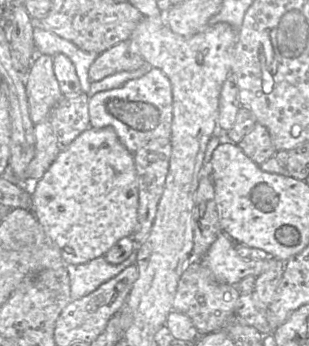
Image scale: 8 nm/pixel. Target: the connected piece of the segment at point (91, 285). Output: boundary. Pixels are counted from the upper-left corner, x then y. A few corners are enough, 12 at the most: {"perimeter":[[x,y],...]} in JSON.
{"perimeter":[[104,255],[83,264],[65,265],[71,299],[92,293],[101,284],[135,263],[121,264]]}

